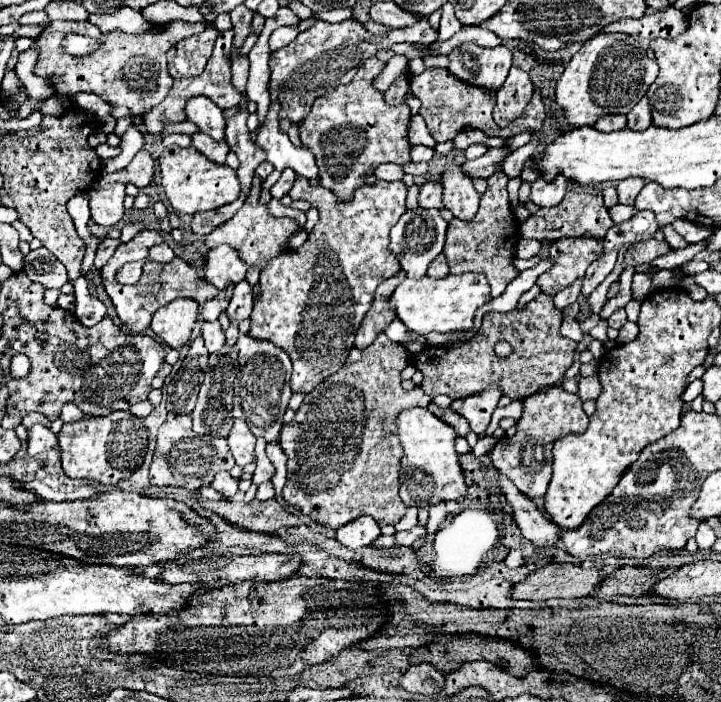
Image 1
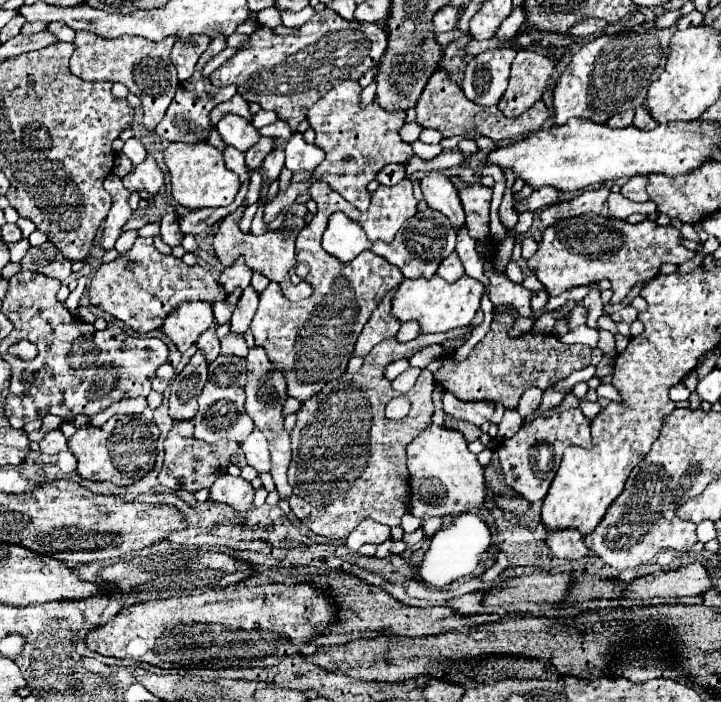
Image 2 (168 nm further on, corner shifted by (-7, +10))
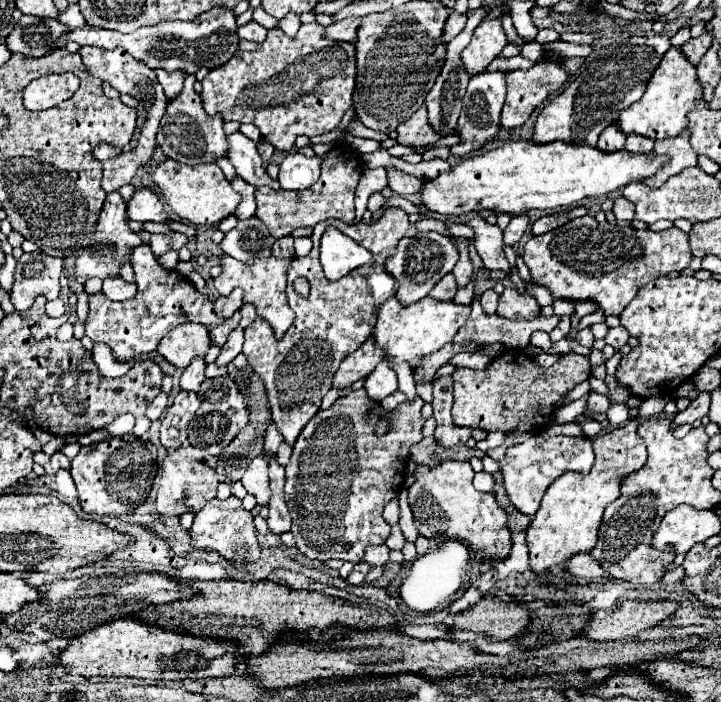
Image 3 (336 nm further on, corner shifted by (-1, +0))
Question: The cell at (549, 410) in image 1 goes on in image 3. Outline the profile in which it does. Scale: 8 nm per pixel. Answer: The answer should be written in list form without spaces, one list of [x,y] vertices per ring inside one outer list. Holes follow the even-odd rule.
[[[537,436],[537,438],[525,440],[523,444],[507,448],[507,456],[499,464],[501,464],[505,490],[509,494],[511,504],[519,512],[523,512],[527,516],[535,516],[545,490],[565,472],[587,474],[591,470],[591,466],[593,466],[593,458],[595,456],[593,456],[591,442],[585,436],[581,436],[581,438]]]

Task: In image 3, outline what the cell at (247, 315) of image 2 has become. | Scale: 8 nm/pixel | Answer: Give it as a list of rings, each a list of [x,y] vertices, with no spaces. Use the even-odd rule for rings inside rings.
[[[235,328],[229,334],[225,346],[221,348],[221,354],[219,354],[219,358],[217,358],[215,364],[217,366],[227,366],[237,354],[241,354],[241,348],[243,348],[243,330],[241,328]]]

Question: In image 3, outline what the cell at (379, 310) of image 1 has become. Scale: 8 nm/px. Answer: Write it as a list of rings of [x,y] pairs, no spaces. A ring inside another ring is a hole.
[[[369,338],[357,352],[351,352],[339,366],[333,376],[333,388],[349,388],[353,382],[369,376],[375,366],[383,360],[383,350],[375,348],[375,342]]]

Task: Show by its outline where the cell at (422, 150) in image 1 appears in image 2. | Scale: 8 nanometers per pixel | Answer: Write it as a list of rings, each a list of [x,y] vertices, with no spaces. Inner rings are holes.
[[[413,142],[411,144],[413,146],[413,150],[415,150],[415,154],[417,156],[421,156],[421,158],[433,158],[433,156],[437,156],[437,154],[441,154],[441,144],[425,144],[425,142]]]

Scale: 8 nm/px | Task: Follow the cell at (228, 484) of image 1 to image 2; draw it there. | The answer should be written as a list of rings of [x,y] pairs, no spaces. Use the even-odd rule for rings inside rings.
[[[223,474],[211,486],[209,500],[225,502],[233,506],[237,512],[245,512],[253,502],[253,486],[247,480],[243,480],[241,476]]]

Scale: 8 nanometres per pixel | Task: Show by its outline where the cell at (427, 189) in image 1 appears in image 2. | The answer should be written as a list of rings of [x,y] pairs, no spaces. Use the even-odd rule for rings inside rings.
[[[431,172],[425,178],[421,178],[421,190],[423,190],[423,200],[431,208],[449,216],[455,228],[463,226],[465,216],[463,216],[463,208],[461,208],[461,202],[459,202],[459,196],[451,178],[439,172]]]

